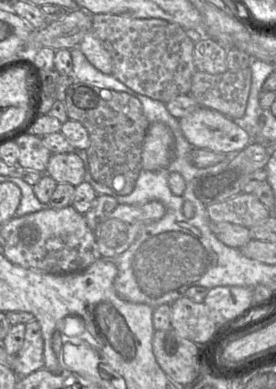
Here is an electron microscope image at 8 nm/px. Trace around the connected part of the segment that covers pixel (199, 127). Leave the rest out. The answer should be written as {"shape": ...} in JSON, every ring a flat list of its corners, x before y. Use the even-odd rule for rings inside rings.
{"shape":[[199,107,180,118,179,125,193,149,236,154,250,144,248,133,234,119,213,109]]}

